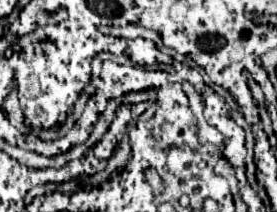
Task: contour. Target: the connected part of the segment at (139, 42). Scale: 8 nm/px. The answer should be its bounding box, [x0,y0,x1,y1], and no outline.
[118,38,178,72]

